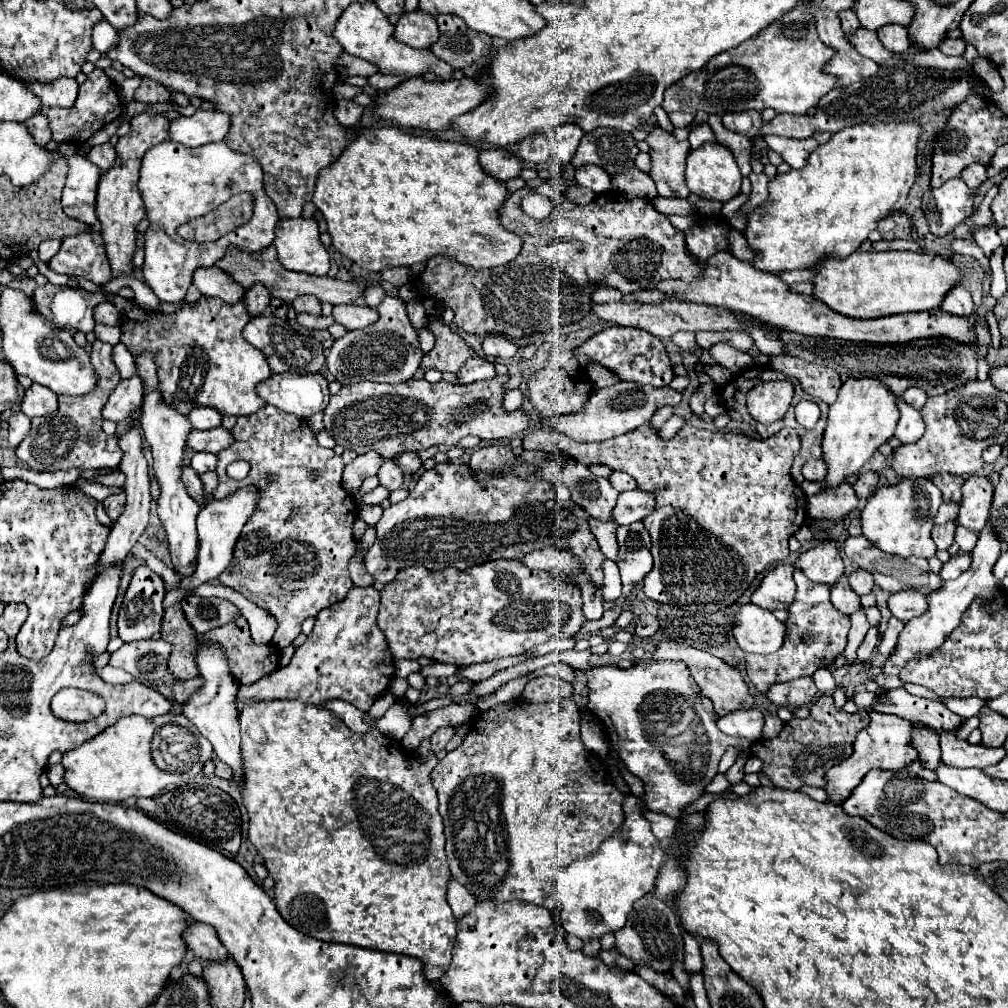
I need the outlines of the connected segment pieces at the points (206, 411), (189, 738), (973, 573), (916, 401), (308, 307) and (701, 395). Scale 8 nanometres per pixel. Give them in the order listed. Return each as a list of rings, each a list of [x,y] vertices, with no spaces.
[[[193,408],[193,412],[189,412],[189,420],[195,430],[209,430],[221,426],[221,414],[213,408]]]
[[[165,714],[153,720],[145,720],[143,716],[125,716],[117,724],[109,726],[101,736],[91,738],[89,742],[81,744],[79,748],[63,754],[63,768],[65,776],[63,782],[77,792],[81,798],[89,802],[123,802],[131,796],[135,798],[153,798],[169,784],[185,784],[185,780],[193,778],[201,772],[203,764],[213,756],[213,748],[209,740],[197,732],[197,726],[187,720],[183,714]]]
[[[987,524],[981,532],[979,532],[979,540],[977,546],[973,550],[973,564],[967,572],[963,572],[959,578],[955,580],[947,580],[943,582],[943,588],[937,588],[935,592],[931,592],[927,596],[927,612],[921,616],[915,616],[913,620],[909,620],[903,628],[903,632],[899,634],[899,642],[897,642],[897,654],[891,656],[885,664],[883,664],[883,672],[897,676],[901,672],[901,668],[907,664],[907,660],[929,654],[931,650],[935,650],[937,646],[943,644],[943,640],[953,632],[953,628],[959,624],[963,612],[969,608],[969,604],[973,602],[973,598],[993,598],[997,594],[997,590],[1001,590],[999,580],[993,576],[991,568],[997,562],[999,554],[1001,554],[1001,540],[997,536],[997,532],[993,532],[991,524]]]
[[[909,388],[909,390],[903,392],[903,400],[905,400],[909,406],[913,406],[913,408],[919,410],[919,408],[925,404],[927,394],[925,394],[921,388]]]
[[[301,296],[301,298],[293,300],[291,304],[293,304],[297,314],[301,314],[301,312],[307,312],[307,314],[313,314],[313,316],[321,314],[321,302],[315,296]]]
[[[705,384],[705,386],[699,386],[699,390],[691,396],[689,406],[691,406],[691,410],[693,410],[695,416],[703,416],[705,414],[703,412],[703,402],[711,396],[711,392],[713,392],[713,384]]]

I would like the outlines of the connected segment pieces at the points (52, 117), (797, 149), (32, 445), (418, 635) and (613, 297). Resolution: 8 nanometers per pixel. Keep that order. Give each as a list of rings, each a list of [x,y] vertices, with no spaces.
[[[95,68],[87,76],[87,82],[79,86],[79,98],[77,98],[75,106],[71,106],[71,108],[43,106],[41,108],[41,114],[45,114],[49,118],[49,126],[51,126],[51,132],[53,132],[53,140],[57,140],[57,142],[83,144],[97,130],[101,130],[105,124],[117,120],[123,114],[123,108],[121,108],[117,84],[113,80],[109,80],[109,76],[101,68]]]
[[[765,136],[765,142],[771,150],[781,154],[791,168],[805,166],[809,154],[819,146],[815,140],[791,140],[781,136]]]
[[[97,338],[91,350],[91,360],[101,380],[101,384],[97,386],[97,392],[89,392],[85,396],[65,396],[65,398],[59,396],[57,414],[31,420],[33,426],[29,436],[17,446],[17,458],[23,460],[29,468],[37,472],[57,472],[57,470],[71,470],[71,468],[95,470],[95,468],[119,466],[123,458],[123,450],[119,448],[119,438],[107,436],[101,428],[103,424],[101,408],[105,406],[105,400],[109,398],[111,390],[121,380],[117,366],[111,360],[111,354],[113,354],[113,346]]]
[[[493,560],[469,570],[405,568],[381,590],[377,624],[385,634],[395,660],[417,660],[427,656],[441,664],[471,666],[523,654],[551,638],[573,638],[585,624],[579,588],[557,582],[549,572],[533,572],[521,560]]]
[[[597,288],[597,292],[593,292],[593,300],[597,304],[607,304],[607,302],[621,302],[623,296],[613,288]]]

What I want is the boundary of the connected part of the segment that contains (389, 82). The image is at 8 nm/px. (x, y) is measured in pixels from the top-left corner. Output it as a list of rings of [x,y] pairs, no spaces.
[[[375,74],[375,76],[369,76],[367,80],[369,80],[369,86],[373,86],[373,88],[391,88],[391,86],[397,86],[399,82],[403,82],[405,78],[403,76],[379,76],[379,74]]]

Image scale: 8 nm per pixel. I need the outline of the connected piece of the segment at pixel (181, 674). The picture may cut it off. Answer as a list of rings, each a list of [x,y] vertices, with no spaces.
[[[179,604],[171,606],[163,616],[161,636],[173,646],[169,656],[169,672],[177,680],[191,680],[199,676],[199,668],[195,662],[197,654],[197,634],[191,624],[185,620],[185,614]]]

